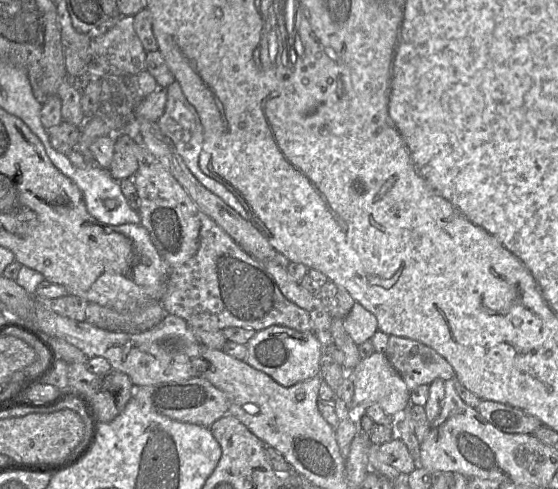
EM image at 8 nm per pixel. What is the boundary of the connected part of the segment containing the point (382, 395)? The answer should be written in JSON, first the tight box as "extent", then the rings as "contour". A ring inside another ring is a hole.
{"extent":[346,351,412,417],"contour":[[[375,351],[370,357],[361,359],[353,370],[346,370],[346,377],[350,377],[355,386],[353,406],[367,406],[375,403],[387,415],[399,417],[412,404],[405,381],[393,367],[385,353]]]}

